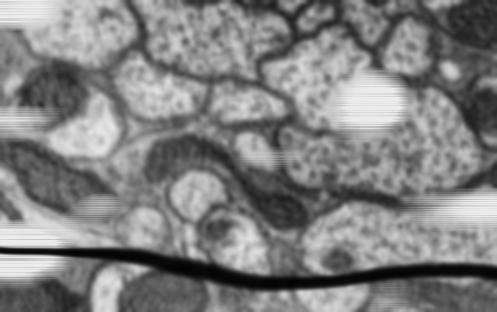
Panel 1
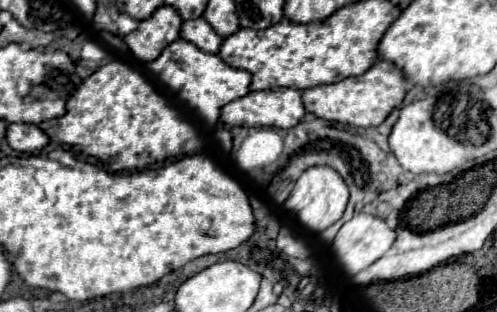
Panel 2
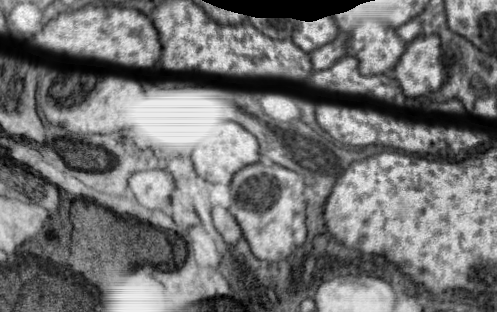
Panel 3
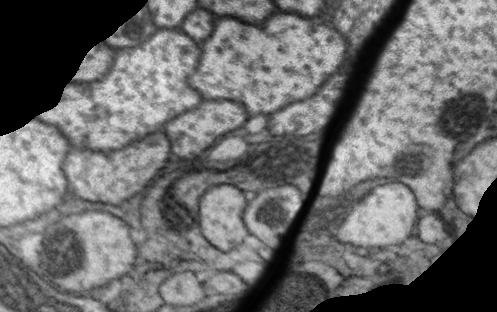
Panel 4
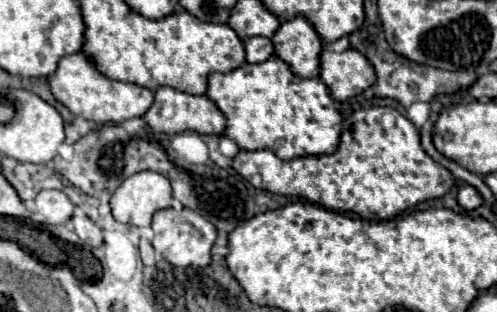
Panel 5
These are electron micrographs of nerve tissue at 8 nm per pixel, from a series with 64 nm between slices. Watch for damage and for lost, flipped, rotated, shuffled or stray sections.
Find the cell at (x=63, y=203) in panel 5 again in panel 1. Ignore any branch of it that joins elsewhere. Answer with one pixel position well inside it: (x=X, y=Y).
(x=146, y=230)

